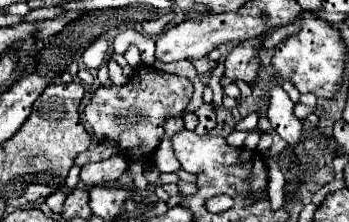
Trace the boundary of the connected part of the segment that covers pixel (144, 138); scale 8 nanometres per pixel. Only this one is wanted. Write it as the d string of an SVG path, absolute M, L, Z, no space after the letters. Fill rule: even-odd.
M137 67L129 81L121 87L101 85L85 107L85 119L93 127L99 143L115 143L117 151L131 163L141 163L145 169L155 163L153 155L165 135L167 117L183 115L193 95L193 85L189 79L153 71L147 67Z

